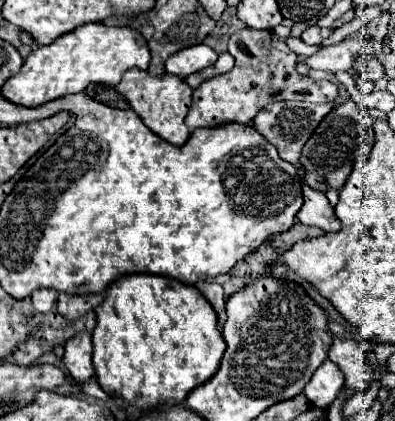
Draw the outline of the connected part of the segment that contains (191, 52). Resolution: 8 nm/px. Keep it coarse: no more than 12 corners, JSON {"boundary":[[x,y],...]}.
{"boundary":[[208,45],[174,53],[166,71],[188,77],[214,65],[218,53]]}

